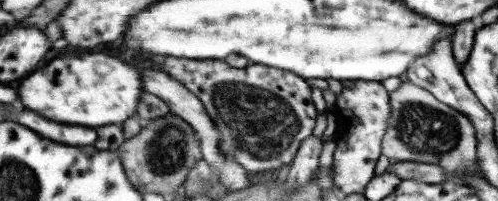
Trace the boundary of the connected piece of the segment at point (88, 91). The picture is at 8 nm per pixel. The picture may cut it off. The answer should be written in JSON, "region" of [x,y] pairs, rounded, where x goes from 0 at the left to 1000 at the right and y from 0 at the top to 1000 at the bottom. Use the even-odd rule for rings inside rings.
{"region":[[[161,249],[153,279],[104,274],[76,348],[46,388],[48,453],[40,413],[36,473],[40,493],[48,483],[48,532],[72,562],[80,542],[84,582],[116,612],[185,637],[245,622],[277,542],[281,463],[291,448],[285,383],[283,343],[241,284]]]}

